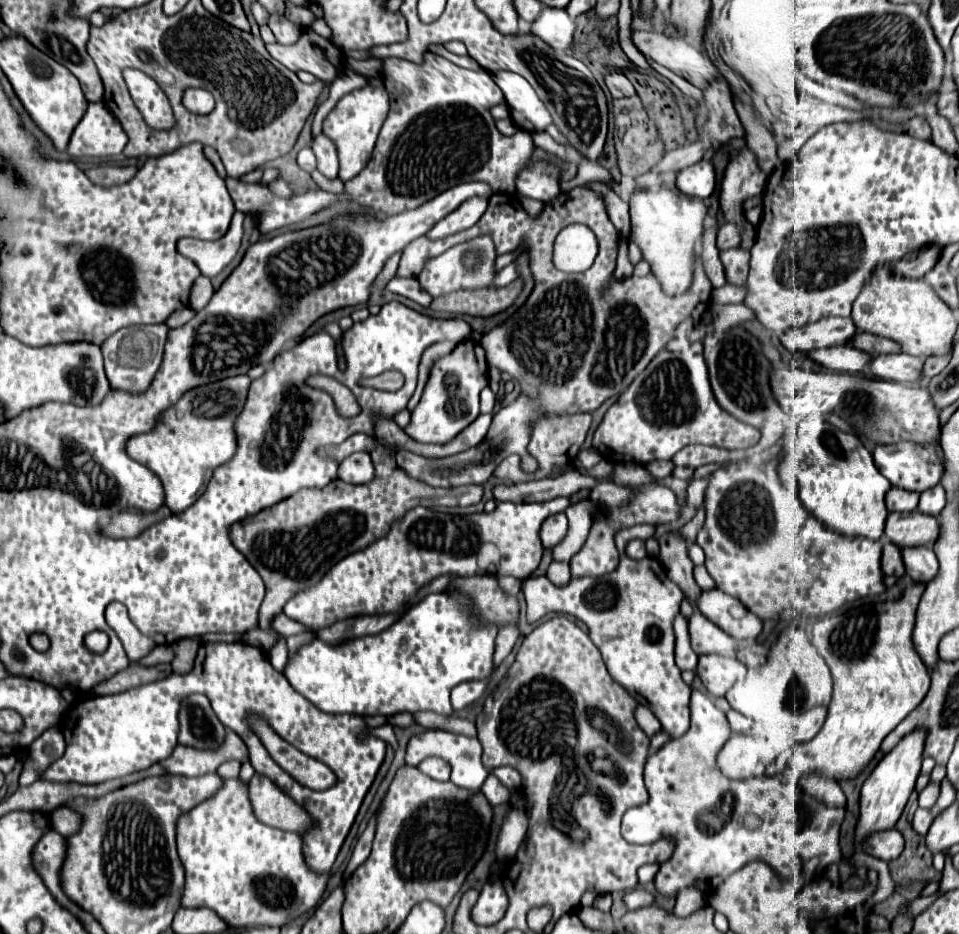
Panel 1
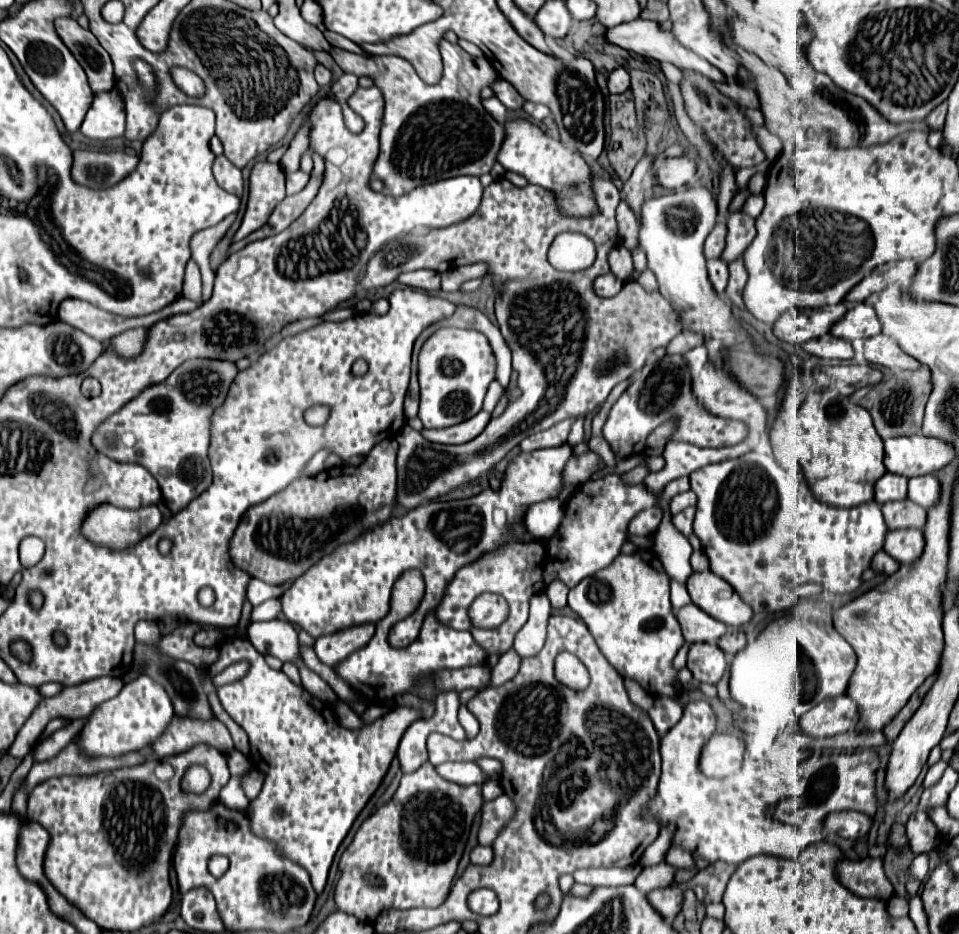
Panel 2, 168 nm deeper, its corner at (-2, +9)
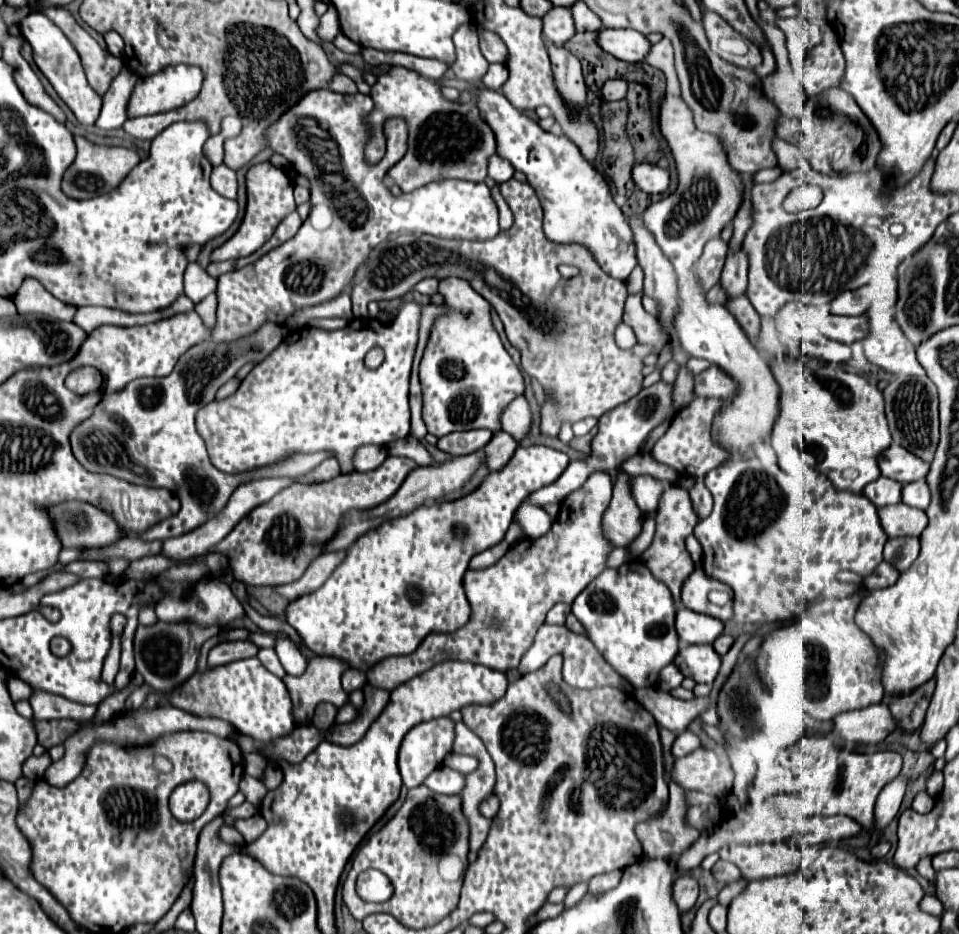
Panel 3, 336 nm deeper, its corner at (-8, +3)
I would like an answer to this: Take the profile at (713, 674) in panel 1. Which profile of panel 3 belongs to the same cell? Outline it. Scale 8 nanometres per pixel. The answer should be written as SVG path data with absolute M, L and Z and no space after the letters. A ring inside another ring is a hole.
M686 645L678 651L674 663L684 677L710 685L718 675L720 655L714 653L712 645Z

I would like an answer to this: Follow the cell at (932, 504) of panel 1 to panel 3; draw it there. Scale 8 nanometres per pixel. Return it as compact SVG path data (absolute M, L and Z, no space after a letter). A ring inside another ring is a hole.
M926 479L904 483L902 485L902 503L916 507L916 509L926 509L930 505L930 489L928 489Z

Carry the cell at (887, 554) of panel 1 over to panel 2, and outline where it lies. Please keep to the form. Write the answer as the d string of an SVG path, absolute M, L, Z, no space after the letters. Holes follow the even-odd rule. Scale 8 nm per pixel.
M880 549L880 551L874 555L874 559L872 559L872 569L874 569L876 573L892 575L892 573L898 571L898 567L900 567L900 563L898 563L896 559L892 559L884 549Z

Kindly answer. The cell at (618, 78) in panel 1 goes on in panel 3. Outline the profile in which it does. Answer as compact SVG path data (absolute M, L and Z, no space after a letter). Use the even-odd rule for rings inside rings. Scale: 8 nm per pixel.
M610 79L602 85L602 99L604 101L620 101L626 97L628 83L624 79Z

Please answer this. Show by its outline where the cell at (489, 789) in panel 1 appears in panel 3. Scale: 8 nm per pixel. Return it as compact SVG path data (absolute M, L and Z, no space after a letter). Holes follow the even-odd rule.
M490 795L490 797L486 797L482 803L480 803L480 813L486 817L486 819L492 819L494 815L496 815L496 811L498 811L498 807L500 807L500 801L498 801L498 797L496 795Z

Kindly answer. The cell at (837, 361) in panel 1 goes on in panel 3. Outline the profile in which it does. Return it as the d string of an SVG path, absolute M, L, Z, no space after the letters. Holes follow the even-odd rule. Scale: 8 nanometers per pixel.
M822 337L820 343L808 343L806 345L806 355L818 357L824 361L834 361L834 363L844 363L850 359L850 347L832 339Z

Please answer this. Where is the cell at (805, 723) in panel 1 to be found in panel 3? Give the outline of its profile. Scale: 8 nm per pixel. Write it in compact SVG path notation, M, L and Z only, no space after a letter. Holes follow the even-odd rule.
M876 703L860 711L840 713L834 719L834 727L846 741L880 743L896 729L896 719L892 717L888 705Z

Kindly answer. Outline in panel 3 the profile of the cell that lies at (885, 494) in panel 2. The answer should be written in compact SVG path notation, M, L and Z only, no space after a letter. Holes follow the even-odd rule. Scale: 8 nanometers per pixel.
M878 477L876 481L868 483L862 489L862 495L868 497L876 507L900 503L900 493L902 493L902 485L888 477Z

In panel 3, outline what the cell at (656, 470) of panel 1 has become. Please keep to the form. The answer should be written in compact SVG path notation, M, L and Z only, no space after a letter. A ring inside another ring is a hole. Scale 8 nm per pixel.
M622 473L614 485L614 497L610 507L602 517L602 533L610 545L628 547L642 529L642 511L636 507L630 485L626 483L630 477Z

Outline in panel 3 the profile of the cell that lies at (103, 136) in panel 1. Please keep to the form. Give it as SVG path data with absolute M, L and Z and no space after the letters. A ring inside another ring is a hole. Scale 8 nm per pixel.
M122 65L122 71L118 73L118 77L112 81L110 89L102 97L102 111L96 121L96 127L110 131L110 129L120 129L124 125L124 121L128 119L126 105L136 81L138 81L136 73L130 71L126 65Z

